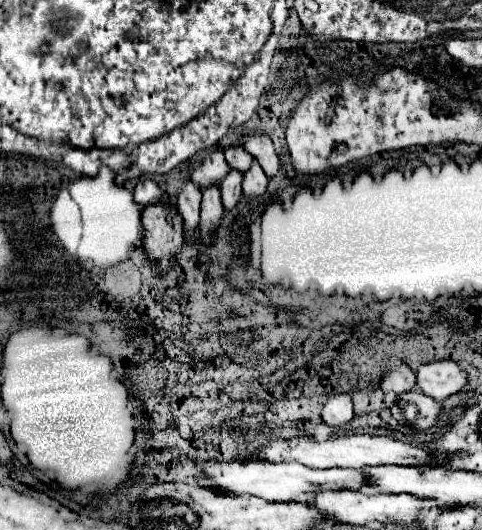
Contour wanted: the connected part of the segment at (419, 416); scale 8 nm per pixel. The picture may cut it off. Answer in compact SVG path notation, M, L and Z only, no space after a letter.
M418 390L408 392L406 396L398 396L394 400L394 404L390 406L392 416L402 426L410 426L416 430L426 430L426 428L434 426L440 410L442 410L442 406L434 398L430 398Z

